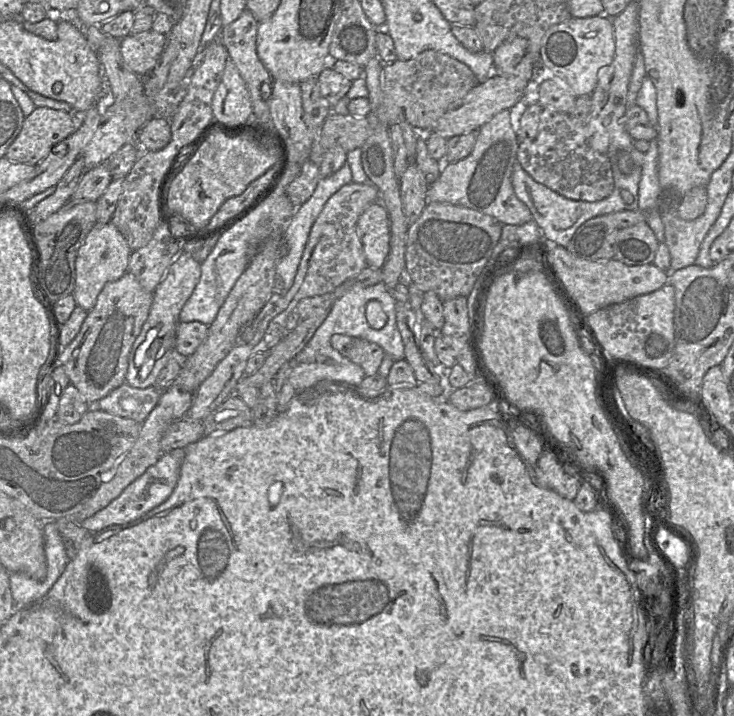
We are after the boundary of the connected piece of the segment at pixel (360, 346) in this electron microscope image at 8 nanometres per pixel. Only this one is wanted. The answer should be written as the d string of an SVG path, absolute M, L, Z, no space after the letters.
M333 334L331 345L343 356L359 365L366 376L378 372L385 355L384 350L378 344L348 335Z

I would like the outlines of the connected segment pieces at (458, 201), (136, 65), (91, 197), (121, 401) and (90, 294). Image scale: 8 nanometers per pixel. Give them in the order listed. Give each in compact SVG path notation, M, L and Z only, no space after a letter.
M509 109L502 110L477 130L476 143L470 155L457 162L443 161L439 178L428 187L427 202L449 203L477 210L494 217L503 225L521 225L530 221L533 219L532 214L516 196L511 181L513 165L517 160L518 145L519 138L512 124L511 111Z
M153 29L121 38L120 52L125 64L139 76L148 74L155 67L166 39L165 34Z
M107 162L87 169L76 187L70 202L96 202L105 192L112 180Z
M123 383L96 404L90 404L112 414L130 418L142 424L158 404L162 389L157 385L135 388Z
M97 221L77 253L76 285L73 293L70 294L74 296L76 304L86 311L91 311L106 283L116 281L128 272L132 251L125 237L112 221L106 224Z

